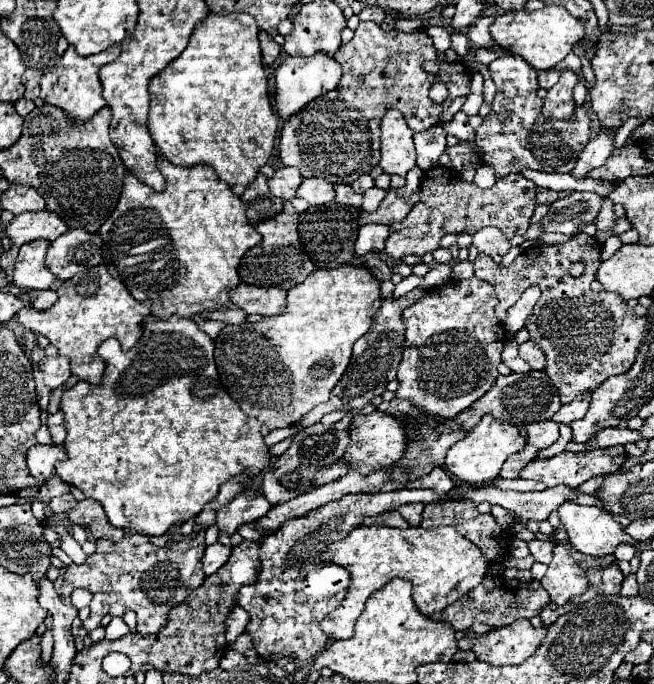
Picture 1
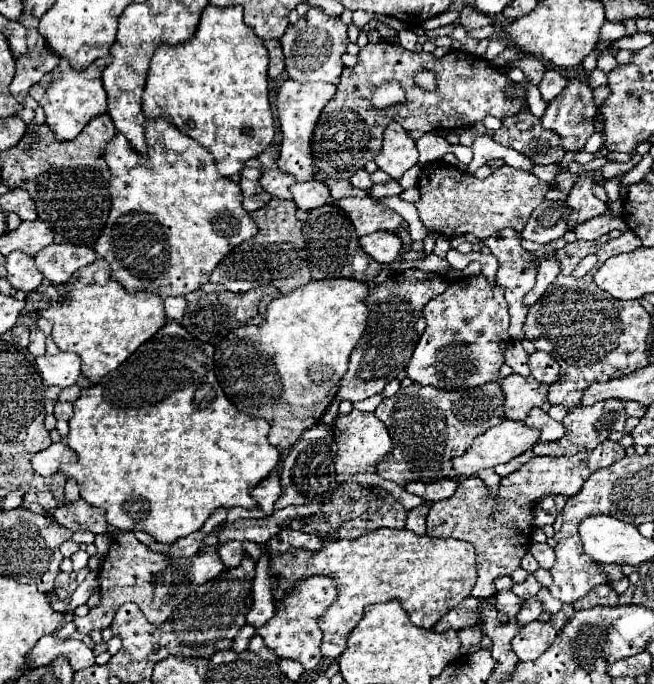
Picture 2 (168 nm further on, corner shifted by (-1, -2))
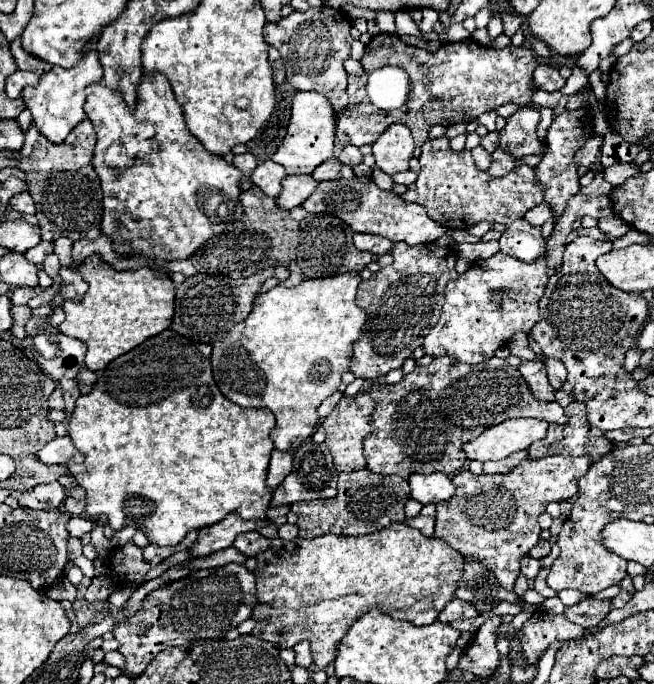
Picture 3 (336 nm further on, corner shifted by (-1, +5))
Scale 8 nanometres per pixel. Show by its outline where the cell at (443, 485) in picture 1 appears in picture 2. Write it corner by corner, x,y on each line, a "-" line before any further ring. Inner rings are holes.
441,479
435,483
409,483
405,489
421,497
425,503
437,503
437,501
449,499
455,493
457,483
453,479

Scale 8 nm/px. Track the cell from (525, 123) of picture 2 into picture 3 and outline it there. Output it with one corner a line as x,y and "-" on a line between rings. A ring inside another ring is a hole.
521,108
507,118
505,128
499,132
499,148
523,158
529,154
545,154
545,144
537,136
541,116
535,108

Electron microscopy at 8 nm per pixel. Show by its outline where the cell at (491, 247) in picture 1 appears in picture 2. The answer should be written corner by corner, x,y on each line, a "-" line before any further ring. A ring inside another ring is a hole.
501,229
489,239
485,245
499,261
497,283
507,287
507,301
509,305
523,303
523,297
535,285
535,255
521,247
521,237
513,229

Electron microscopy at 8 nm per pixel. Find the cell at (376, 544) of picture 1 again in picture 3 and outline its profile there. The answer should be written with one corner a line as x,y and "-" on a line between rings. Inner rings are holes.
393,522
385,530
357,538
337,534
295,538
291,542
273,538
269,540
269,550
257,554
257,560
257,606
253,610
257,626
251,634
279,648
293,648
297,642
309,640
313,662
319,668
325,668
335,660
335,650
341,638
353,620
371,610
371,606
381,606
381,610
393,618
405,618
415,626
433,624
447,602
455,598
465,562
463,556
443,540
425,538
419,530
399,522

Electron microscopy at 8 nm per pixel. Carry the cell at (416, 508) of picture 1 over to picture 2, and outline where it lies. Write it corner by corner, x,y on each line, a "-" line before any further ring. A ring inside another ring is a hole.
419,505
417,509
407,513
407,529
411,529
417,535
425,535
425,517
427,517
429,505

